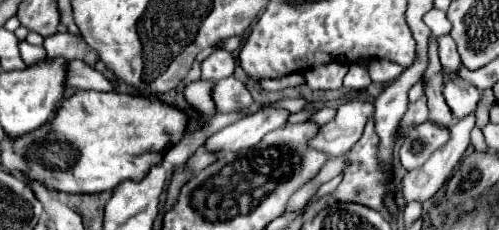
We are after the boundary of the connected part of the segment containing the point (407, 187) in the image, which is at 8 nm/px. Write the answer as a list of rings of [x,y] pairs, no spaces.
[[[475,114],[461,118],[451,124],[451,138],[441,146],[421,168],[409,170],[401,182],[401,196],[405,204],[427,202],[437,194],[437,190],[447,182],[453,168],[461,162],[467,146],[469,132],[475,126]]]

